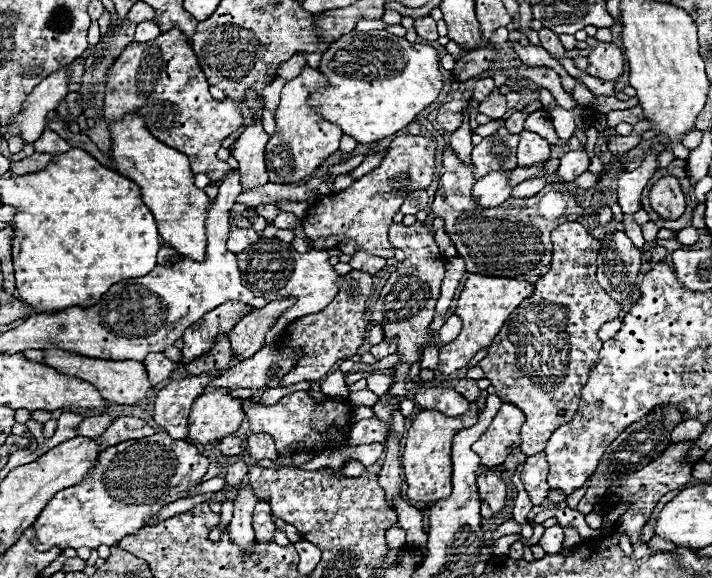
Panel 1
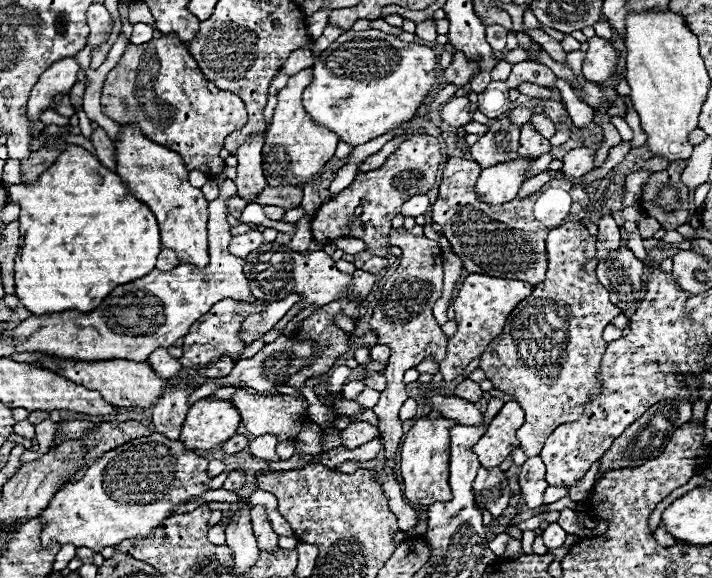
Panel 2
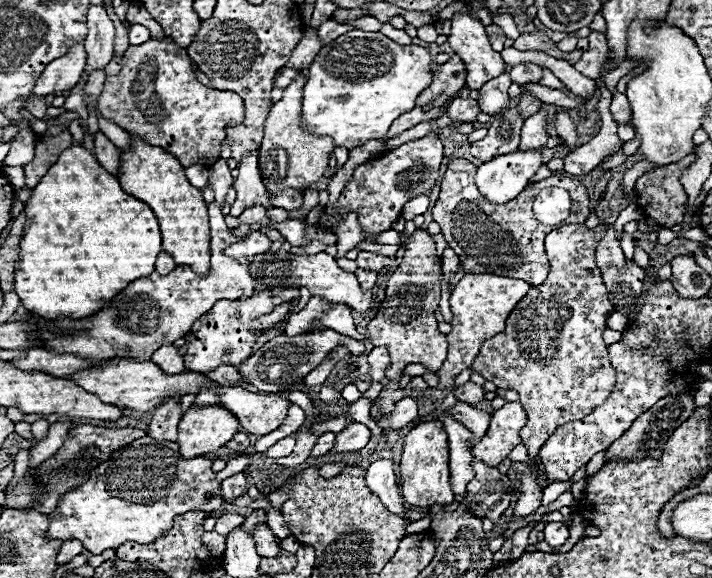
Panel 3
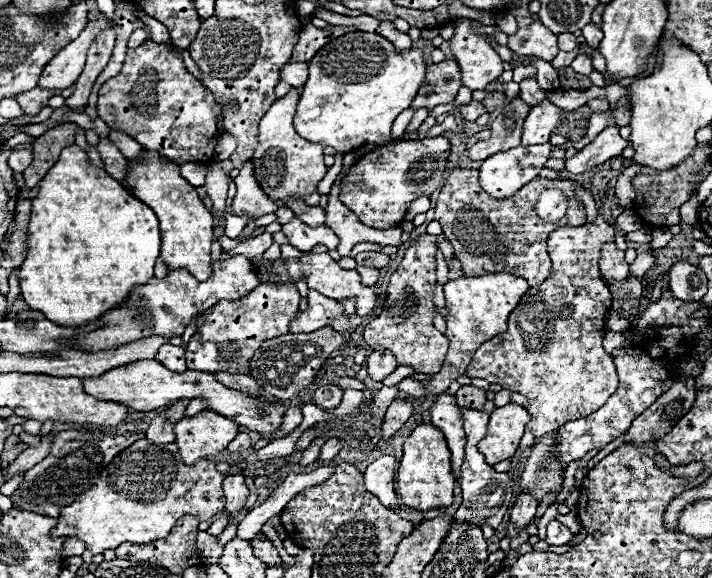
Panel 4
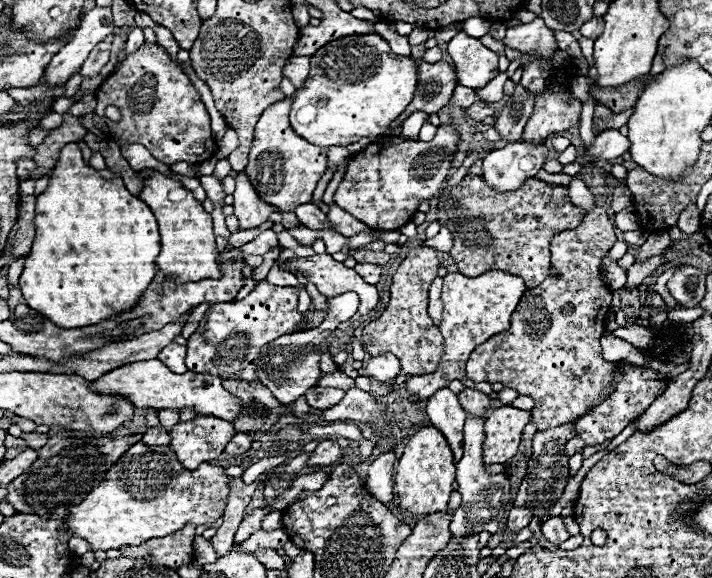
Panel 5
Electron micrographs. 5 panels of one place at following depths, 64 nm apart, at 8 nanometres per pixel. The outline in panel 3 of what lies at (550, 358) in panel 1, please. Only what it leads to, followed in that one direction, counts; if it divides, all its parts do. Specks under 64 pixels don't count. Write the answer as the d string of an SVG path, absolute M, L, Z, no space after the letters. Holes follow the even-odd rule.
M566 224L566 226L562 226L562 228L552 230L552 232L546 236L546 254L548 254L548 260L550 260L550 274L548 274L548 278L544 280L544 284L532 288L532 290L516 304L516 308L512 310L512 314L510 314L508 320L506 320L506 330L500 332L500 334L496 334L494 338L486 340L484 346L480 348L480 354L478 354L476 360L472 362L472 370L474 370L474 372L480 372L486 380L494 382L498 388L516 390L516 392L520 394L520 404L522 404L522 408L526 410L526 416L528 416L526 426L520 430L520 438L522 438L522 442L524 442L524 446L526 446L526 450L528 450L530 456L538 456L538 452L540 452L540 448L544 446L544 442L548 440L548 436L550 436L560 424L578 420L578 418L586 416L588 412L592 412L592 408L596 408L596 404L602 404L602 402L610 396L610 392L612 392L612 388L614 388L614 382L616 382L616 376L614 376L612 366L610 366L610 362L608 362L608 346L606 346L604 340L602 340L602 332L606 330L606 320L608 320L608 316L614 312L614 306L612 306L610 300L608 300L608 290L606 290L606 286L602 284L600 268L596 266L596 256L594 256L596 244L598 244L600 238L604 236L604 232L606 232L606 230L604 230L602 224L600 224L598 228L594 228L594 230L586 228L584 224L582 224L582 226L580 226L580 224Z

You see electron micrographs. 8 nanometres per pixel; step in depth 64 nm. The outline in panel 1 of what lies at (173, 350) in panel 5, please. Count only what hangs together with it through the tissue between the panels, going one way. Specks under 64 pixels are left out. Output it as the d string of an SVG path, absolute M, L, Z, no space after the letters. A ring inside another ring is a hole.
M152 352L142 362L144 362L144 368L148 372L148 380L150 380L152 386L156 386L158 382L166 380L170 376L170 372L174 370L174 366L176 366L162 352Z

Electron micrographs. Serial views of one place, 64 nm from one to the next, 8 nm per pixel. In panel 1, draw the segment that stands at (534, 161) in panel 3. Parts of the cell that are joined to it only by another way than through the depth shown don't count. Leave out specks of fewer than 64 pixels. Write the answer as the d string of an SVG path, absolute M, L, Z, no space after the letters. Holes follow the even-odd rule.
M492 172L480 178L472 188L472 200L482 208L496 208L512 196L512 188L506 184L510 172Z

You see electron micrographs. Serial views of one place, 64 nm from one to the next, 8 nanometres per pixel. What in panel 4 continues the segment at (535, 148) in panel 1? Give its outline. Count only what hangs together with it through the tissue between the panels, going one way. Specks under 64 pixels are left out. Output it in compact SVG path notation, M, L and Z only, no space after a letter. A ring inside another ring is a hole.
M548 100L534 106L524 120L522 144L544 144L550 140L550 134L564 124L564 110L554 106Z

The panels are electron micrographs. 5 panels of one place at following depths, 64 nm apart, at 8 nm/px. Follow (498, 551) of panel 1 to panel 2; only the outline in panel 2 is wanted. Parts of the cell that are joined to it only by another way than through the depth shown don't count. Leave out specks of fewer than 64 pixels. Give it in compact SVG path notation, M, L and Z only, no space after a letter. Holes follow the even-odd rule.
M502 533L489 542L488 546L497 556L501 556L505 552L510 539L511 537L508 534Z

